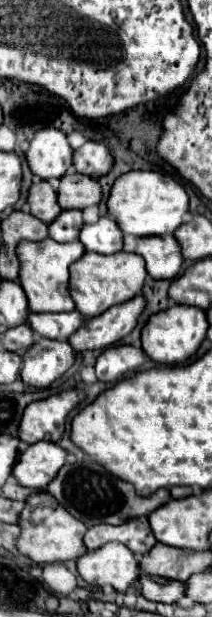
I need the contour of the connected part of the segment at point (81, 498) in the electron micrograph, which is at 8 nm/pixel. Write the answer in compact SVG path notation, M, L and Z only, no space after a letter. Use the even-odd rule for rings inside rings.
M82 461L82 463L72 463L64 465L56 479L48 485L48 491L56 497L56 501L66 507L76 519L86 523L88 527L98 525L98 523L108 523L108 525L120 525L126 519L134 519L140 515L150 515L156 511L160 505L170 501L170 491L160 489L150 497L140 497L136 495L134 487L122 479L116 479L110 475L100 463L96 461Z

